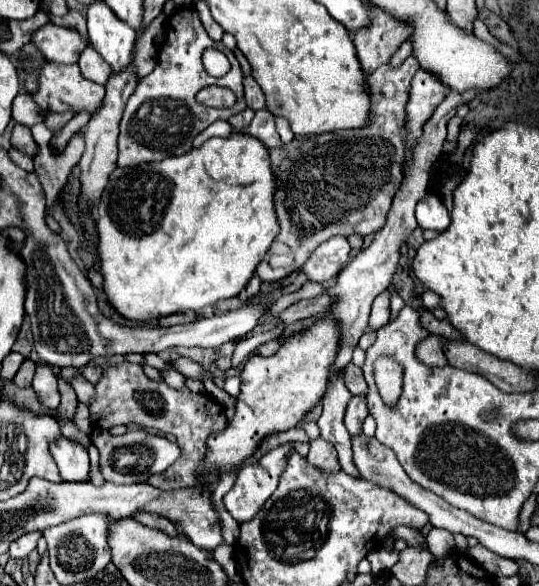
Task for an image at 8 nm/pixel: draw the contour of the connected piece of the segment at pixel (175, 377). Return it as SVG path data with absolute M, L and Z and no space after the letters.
M164 369L162 373L164 373L164 381L166 381L170 387L174 387L174 389L186 387L186 379L184 379L182 373L178 373L178 371L174 371L174 369Z

